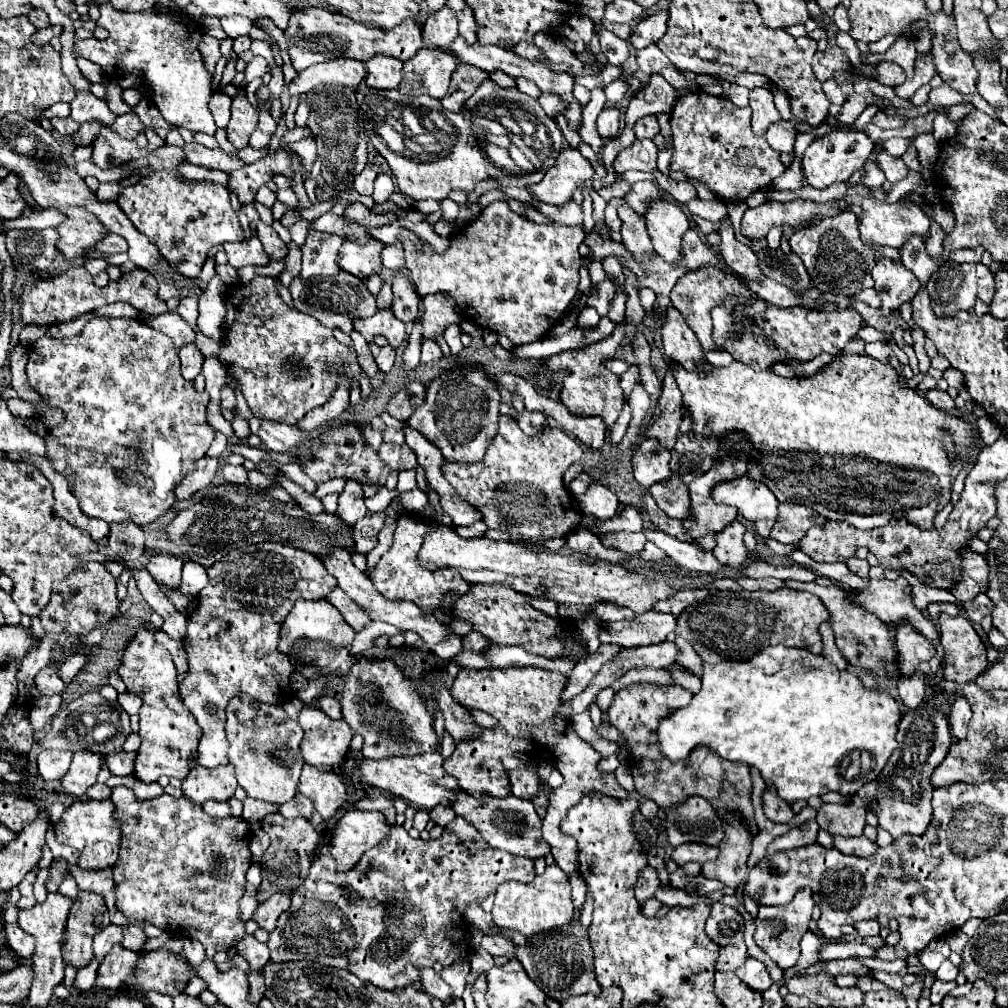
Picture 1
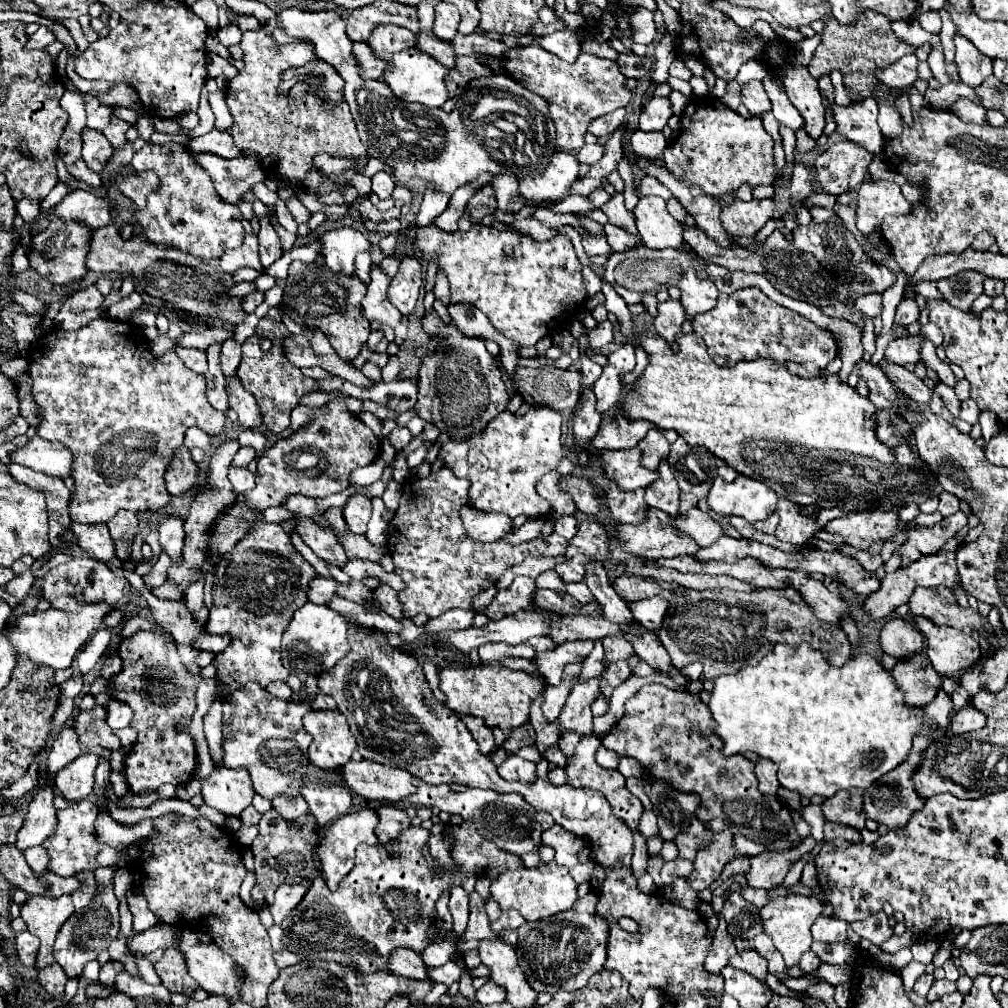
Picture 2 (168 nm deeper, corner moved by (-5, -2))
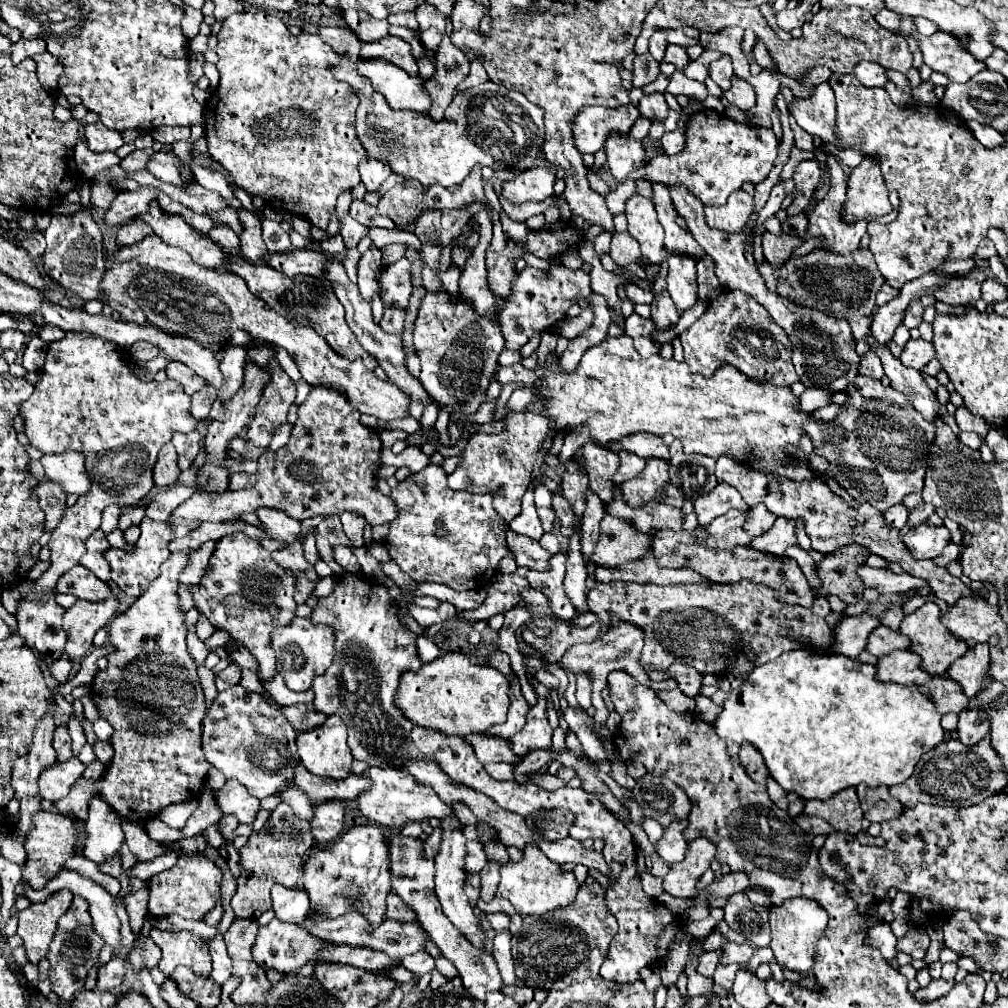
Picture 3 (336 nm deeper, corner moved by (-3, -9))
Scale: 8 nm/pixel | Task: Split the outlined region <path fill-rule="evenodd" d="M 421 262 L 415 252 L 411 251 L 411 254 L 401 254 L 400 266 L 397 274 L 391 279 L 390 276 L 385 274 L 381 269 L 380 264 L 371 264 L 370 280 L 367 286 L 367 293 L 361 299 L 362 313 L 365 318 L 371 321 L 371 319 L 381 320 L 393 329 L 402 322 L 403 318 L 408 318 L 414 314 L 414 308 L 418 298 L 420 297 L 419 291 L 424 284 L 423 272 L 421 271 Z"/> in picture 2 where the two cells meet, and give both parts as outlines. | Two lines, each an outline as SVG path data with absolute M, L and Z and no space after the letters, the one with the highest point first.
M411 251L411 254L405 256L401 254L398 272L390 282L389 300L403 318L414 314L416 302L420 297L419 291L424 284L421 266L415 252Z
M372 263L370 280L366 285L367 293L361 299L361 307L363 315L368 320L381 320L395 329L402 322L403 317L389 300L388 288L391 281L391 277L385 274L380 264Z

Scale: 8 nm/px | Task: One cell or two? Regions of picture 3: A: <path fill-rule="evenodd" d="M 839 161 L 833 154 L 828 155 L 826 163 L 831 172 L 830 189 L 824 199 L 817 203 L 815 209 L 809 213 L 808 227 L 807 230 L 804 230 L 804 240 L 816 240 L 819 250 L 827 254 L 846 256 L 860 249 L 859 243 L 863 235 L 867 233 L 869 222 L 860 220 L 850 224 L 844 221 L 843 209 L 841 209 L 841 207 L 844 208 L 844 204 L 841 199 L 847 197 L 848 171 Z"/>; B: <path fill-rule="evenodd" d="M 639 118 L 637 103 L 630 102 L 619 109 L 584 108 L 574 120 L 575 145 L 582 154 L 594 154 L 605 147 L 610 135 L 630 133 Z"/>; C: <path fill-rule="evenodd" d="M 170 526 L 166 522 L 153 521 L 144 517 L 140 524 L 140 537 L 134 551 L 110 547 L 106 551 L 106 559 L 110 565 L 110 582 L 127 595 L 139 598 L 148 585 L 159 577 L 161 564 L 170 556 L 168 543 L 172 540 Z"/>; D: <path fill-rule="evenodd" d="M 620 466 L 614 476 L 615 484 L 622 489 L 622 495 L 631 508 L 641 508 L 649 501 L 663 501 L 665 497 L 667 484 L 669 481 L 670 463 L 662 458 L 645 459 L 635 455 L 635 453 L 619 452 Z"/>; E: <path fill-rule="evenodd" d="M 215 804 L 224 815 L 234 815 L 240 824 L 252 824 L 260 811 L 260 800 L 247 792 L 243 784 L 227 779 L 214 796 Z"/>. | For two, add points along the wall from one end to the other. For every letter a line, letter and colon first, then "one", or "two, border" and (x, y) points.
A: one
B: one
C: one
D: two, border (646, 460), (645, 466), (637, 476), (625, 480), (619, 485)
E: one

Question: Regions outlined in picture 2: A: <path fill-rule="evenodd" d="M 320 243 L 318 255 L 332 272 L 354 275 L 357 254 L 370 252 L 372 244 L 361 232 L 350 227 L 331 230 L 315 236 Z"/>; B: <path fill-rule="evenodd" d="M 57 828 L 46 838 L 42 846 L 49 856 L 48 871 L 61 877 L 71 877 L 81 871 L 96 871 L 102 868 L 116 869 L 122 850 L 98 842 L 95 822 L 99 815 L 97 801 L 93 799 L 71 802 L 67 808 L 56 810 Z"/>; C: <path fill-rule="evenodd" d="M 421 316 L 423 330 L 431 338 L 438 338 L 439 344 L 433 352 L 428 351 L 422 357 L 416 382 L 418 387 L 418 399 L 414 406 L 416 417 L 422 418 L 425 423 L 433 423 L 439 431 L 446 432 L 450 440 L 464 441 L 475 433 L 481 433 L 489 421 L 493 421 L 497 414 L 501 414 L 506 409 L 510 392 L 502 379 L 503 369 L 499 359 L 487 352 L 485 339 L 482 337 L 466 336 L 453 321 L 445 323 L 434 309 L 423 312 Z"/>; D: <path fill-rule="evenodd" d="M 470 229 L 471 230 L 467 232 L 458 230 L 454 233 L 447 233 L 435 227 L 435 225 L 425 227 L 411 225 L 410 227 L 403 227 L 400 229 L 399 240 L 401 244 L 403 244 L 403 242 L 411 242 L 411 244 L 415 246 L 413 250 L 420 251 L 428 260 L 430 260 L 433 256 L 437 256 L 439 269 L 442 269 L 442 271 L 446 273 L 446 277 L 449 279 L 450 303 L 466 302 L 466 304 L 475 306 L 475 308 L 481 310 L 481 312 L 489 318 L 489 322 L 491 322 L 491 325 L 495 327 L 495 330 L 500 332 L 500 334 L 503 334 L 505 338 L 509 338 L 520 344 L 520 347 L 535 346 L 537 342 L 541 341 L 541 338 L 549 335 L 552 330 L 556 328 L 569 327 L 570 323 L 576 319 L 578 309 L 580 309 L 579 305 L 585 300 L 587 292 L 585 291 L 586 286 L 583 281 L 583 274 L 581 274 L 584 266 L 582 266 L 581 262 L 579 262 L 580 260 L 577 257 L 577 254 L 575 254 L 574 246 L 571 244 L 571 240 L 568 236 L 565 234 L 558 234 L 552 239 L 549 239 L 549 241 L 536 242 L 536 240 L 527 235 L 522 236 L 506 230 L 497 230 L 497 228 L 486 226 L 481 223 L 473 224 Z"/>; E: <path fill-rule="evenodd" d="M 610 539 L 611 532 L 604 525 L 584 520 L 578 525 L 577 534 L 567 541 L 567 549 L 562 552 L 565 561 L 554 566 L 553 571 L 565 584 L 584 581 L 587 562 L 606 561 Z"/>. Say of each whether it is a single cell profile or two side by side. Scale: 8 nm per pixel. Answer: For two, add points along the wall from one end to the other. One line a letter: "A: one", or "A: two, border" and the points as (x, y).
A: one
B: one
C: one
D: one
E: one

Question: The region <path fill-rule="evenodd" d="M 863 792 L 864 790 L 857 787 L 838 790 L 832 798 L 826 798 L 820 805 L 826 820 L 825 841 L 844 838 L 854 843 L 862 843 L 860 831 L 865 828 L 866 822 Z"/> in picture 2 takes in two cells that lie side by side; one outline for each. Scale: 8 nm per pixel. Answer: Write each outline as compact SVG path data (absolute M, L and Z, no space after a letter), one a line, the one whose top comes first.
M857 787L838 790L832 798L821 804L823 816L828 822L838 822L856 830L865 828L866 815L863 807L863 792Z
M825 821L824 834L825 841L832 841L834 838L844 838L844 840L854 843L862 843L862 836L859 830L838 822Z

